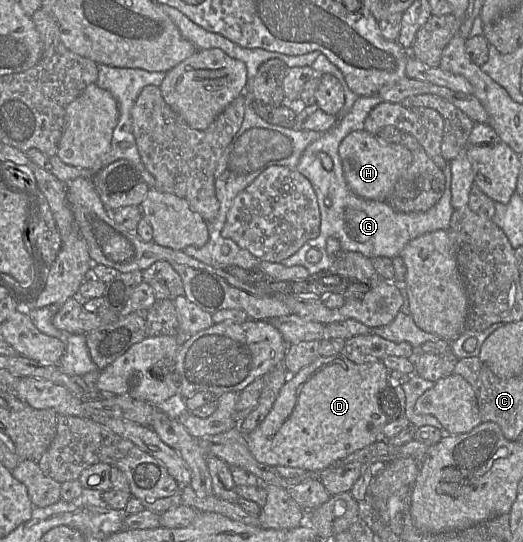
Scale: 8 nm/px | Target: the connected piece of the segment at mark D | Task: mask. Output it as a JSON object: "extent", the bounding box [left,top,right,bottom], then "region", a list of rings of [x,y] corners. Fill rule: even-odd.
{"extent":[246,355,388,473],"region":[[[334,355],[328,357],[319,356],[310,365],[301,369],[294,375],[289,375],[285,384],[279,391],[279,394],[265,419],[248,435],[246,435],[247,446],[252,456],[260,463],[270,467],[290,467],[305,470],[309,473],[319,473],[332,466],[336,461],[341,461],[346,456],[369,446],[375,441],[379,441],[383,427],[388,423],[387,418],[381,411],[378,403],[379,393],[388,385],[388,369],[378,358],[367,358],[363,363],[349,361],[343,355]]]}

